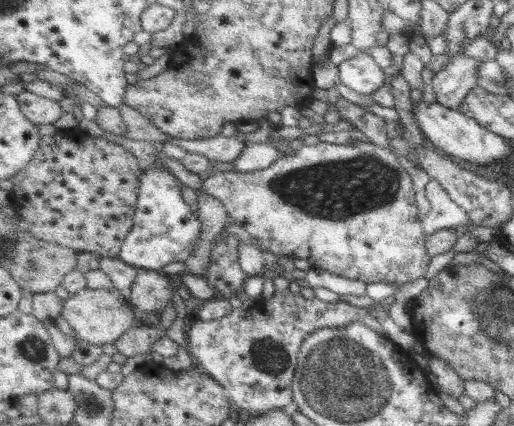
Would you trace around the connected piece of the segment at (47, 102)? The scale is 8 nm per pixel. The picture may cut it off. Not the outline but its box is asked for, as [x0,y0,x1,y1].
[18,90,64,124]

